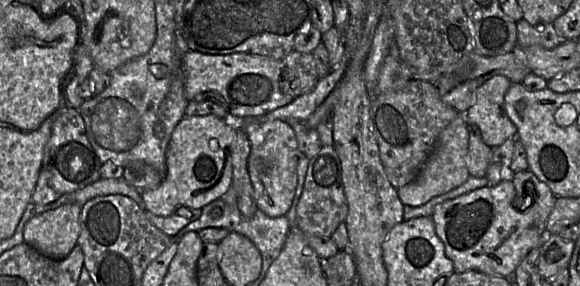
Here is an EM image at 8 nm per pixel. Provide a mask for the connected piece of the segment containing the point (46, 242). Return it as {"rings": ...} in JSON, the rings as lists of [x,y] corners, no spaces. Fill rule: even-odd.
{"rings":[[[63,204],[32,217],[24,226],[24,243],[50,259],[66,258],[77,245],[81,207]]]}

